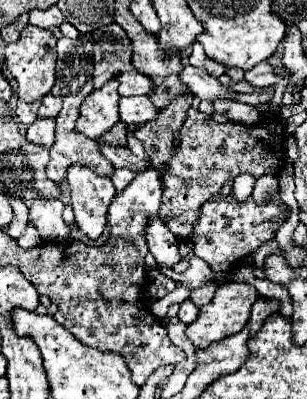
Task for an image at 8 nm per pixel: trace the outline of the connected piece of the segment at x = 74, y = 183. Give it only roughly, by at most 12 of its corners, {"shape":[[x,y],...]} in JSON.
{"shape":[[70,165],[76,225],[90,239],[106,227],[112,179]]}

